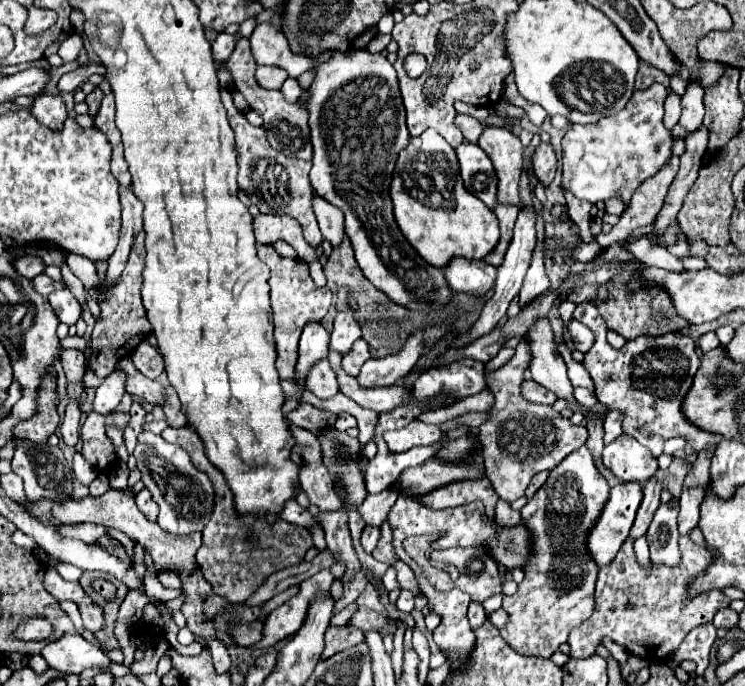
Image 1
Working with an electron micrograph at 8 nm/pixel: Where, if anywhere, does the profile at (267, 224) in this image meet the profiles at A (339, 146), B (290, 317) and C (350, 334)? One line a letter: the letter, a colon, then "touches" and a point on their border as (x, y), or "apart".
A: apart
B: touches (263, 244)
C: apart

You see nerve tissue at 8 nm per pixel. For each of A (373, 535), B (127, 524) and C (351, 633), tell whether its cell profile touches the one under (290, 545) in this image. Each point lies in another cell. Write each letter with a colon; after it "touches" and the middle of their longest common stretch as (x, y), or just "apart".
A: apart
B: touches (197, 550)
C: apart

